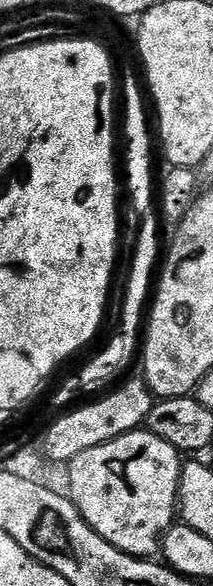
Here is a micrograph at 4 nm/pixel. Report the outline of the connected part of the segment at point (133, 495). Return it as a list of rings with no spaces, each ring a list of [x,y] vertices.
[[[145,428],[131,430],[120,438],[97,444],[89,452],[81,452],[69,464],[69,497],[81,512],[81,516],[113,548],[121,548],[134,558],[151,560],[161,550],[161,543],[168,530],[177,522],[179,505],[179,481],[183,475],[184,463],[179,462],[180,451],[173,448],[161,436],[153,436]]]

